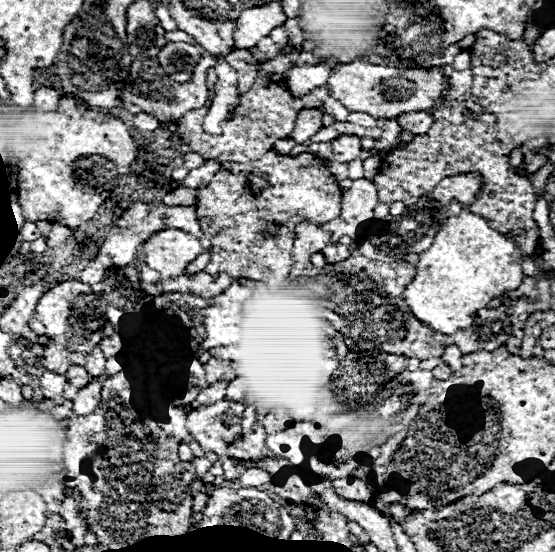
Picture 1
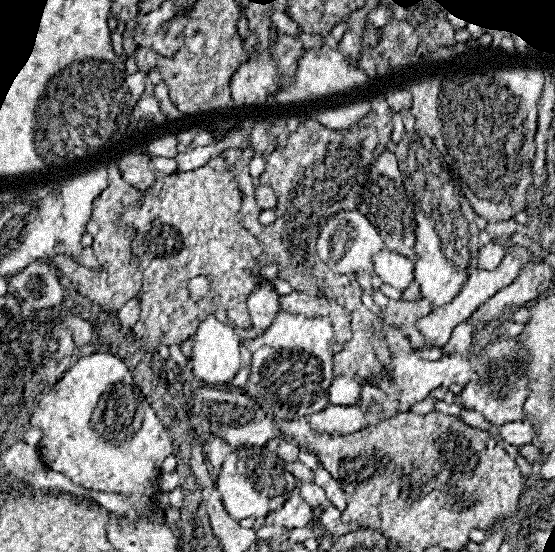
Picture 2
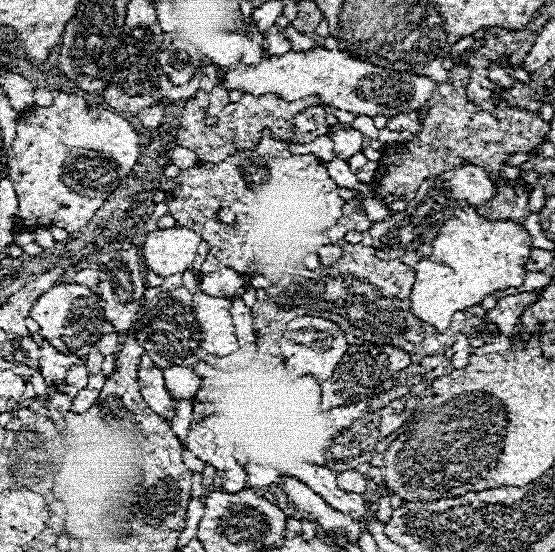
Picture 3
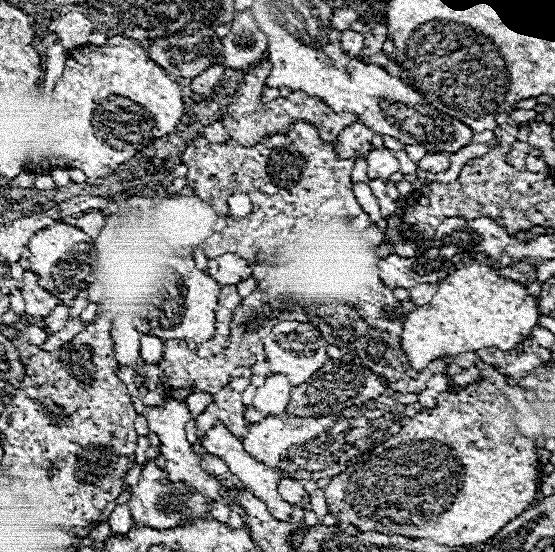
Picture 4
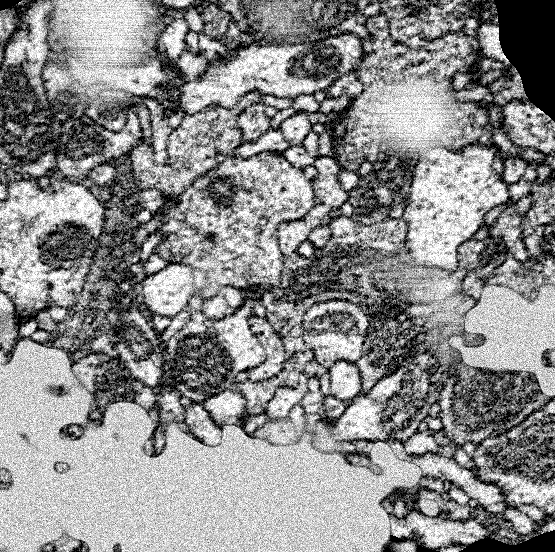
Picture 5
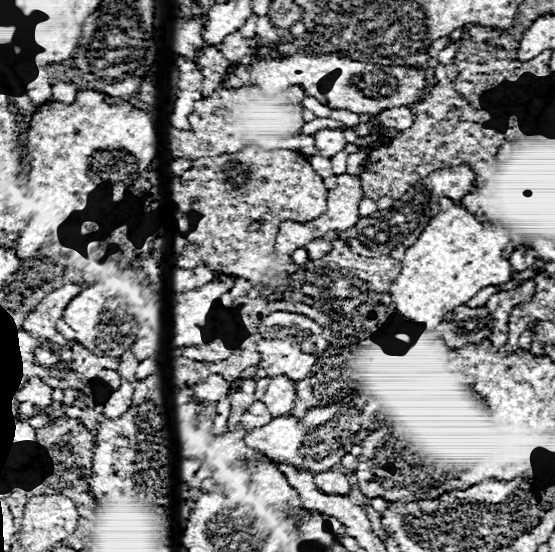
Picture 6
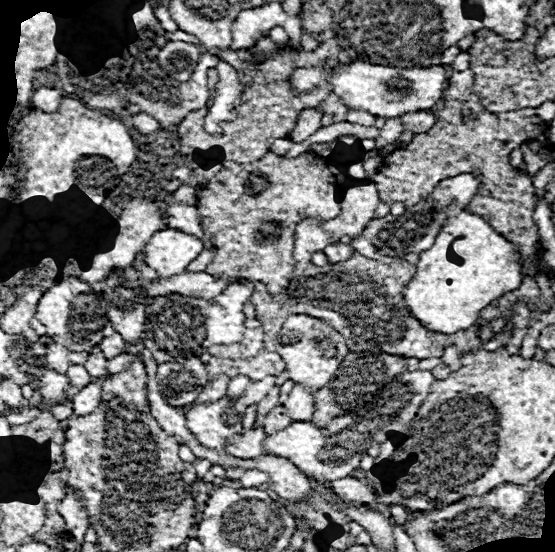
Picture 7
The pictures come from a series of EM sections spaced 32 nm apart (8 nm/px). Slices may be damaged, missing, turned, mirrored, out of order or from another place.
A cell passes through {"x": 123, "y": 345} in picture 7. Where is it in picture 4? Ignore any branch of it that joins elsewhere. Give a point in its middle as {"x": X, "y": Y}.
{"x": 96, "y": 292}

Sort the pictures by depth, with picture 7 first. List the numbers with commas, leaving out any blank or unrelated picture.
7, 1, 6, 5, 3, 2, 4

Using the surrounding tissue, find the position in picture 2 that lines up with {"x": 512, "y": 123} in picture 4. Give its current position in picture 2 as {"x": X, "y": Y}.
{"x": 135, "y": 54}

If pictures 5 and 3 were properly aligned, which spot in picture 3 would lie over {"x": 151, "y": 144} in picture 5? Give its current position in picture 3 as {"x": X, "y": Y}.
{"x": 206, "y": 108}

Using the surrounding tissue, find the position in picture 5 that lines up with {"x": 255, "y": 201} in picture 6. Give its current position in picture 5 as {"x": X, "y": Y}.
{"x": 247, "y": 211}

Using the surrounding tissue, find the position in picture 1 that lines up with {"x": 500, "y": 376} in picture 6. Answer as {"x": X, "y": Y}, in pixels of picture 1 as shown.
{"x": 514, "y": 381}

